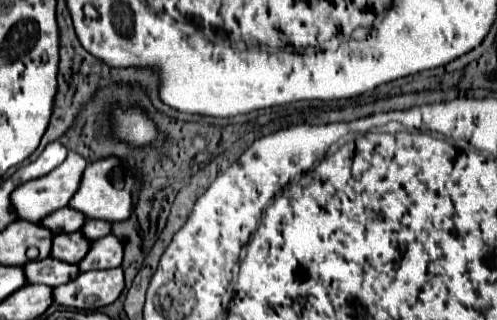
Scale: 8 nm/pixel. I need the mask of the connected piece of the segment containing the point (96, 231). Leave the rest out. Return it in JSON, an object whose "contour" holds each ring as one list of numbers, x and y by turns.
{"contour":[[87,220,81,232,85,234,85,238,97,240,97,238,103,238,103,236,111,234,111,222,105,222,105,220]]}

